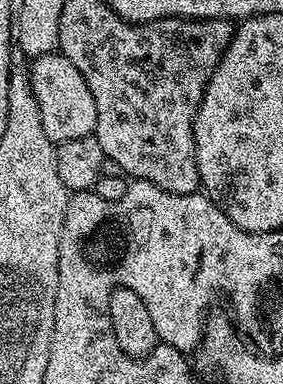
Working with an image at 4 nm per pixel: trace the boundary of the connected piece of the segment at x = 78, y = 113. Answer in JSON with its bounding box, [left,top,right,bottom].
[29,52,97,144]

